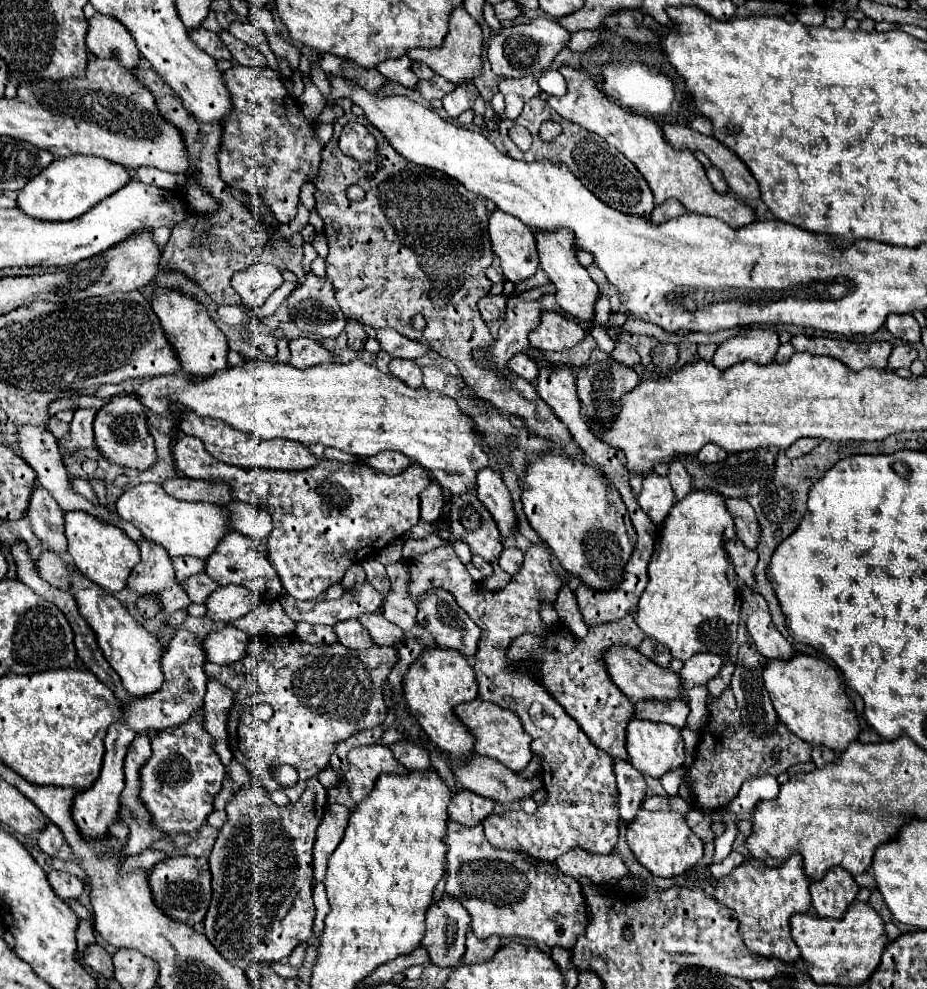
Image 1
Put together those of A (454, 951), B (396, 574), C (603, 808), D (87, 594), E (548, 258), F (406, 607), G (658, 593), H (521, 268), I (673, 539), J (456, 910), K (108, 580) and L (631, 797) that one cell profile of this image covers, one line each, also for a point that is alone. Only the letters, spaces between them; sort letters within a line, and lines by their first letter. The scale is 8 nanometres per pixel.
A J
B F
C
D
E
G I
H
K
L

